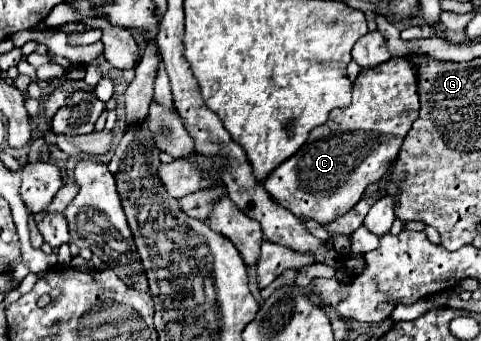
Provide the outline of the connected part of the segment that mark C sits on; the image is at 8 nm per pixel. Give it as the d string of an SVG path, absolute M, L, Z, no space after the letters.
M391 57L383 65L361 69L353 81L353 101L345 109L333 109L329 119L309 133L307 143L287 161L283 161L275 173L267 175L263 187L277 203L289 209L295 217L309 217L317 223L329 223L343 217L363 195L367 185L377 183L389 165L399 155L401 143L409 133L413 121L419 117L419 93L417 93L417 67L411 59Z

